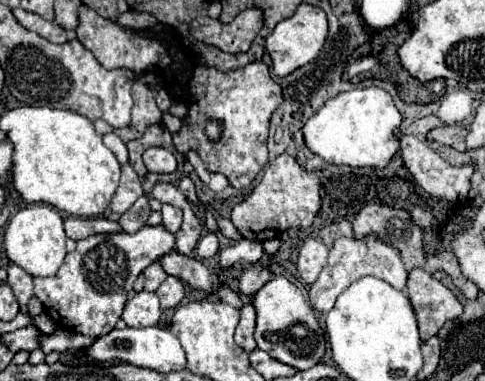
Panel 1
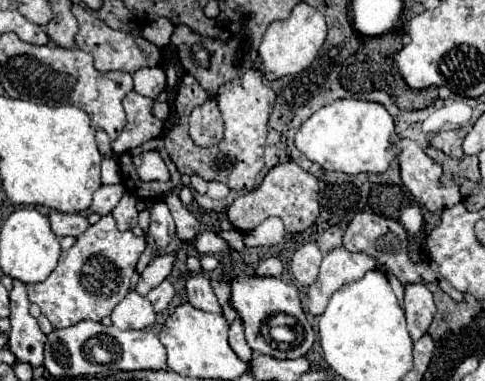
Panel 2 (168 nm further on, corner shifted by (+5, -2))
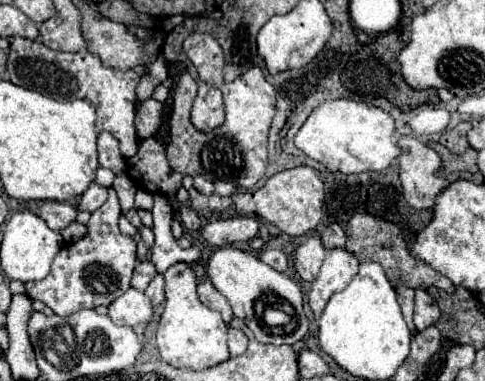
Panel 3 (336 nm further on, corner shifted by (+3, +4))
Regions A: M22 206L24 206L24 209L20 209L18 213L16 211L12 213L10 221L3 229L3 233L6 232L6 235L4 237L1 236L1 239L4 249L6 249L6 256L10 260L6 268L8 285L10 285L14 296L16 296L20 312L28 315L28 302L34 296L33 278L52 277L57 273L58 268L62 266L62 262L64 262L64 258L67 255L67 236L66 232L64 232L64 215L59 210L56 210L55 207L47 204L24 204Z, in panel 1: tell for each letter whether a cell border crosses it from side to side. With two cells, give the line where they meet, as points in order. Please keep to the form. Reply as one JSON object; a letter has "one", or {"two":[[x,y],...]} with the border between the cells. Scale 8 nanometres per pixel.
{"A":{"two":[[10,262],[21,266],[33,277]]}}

